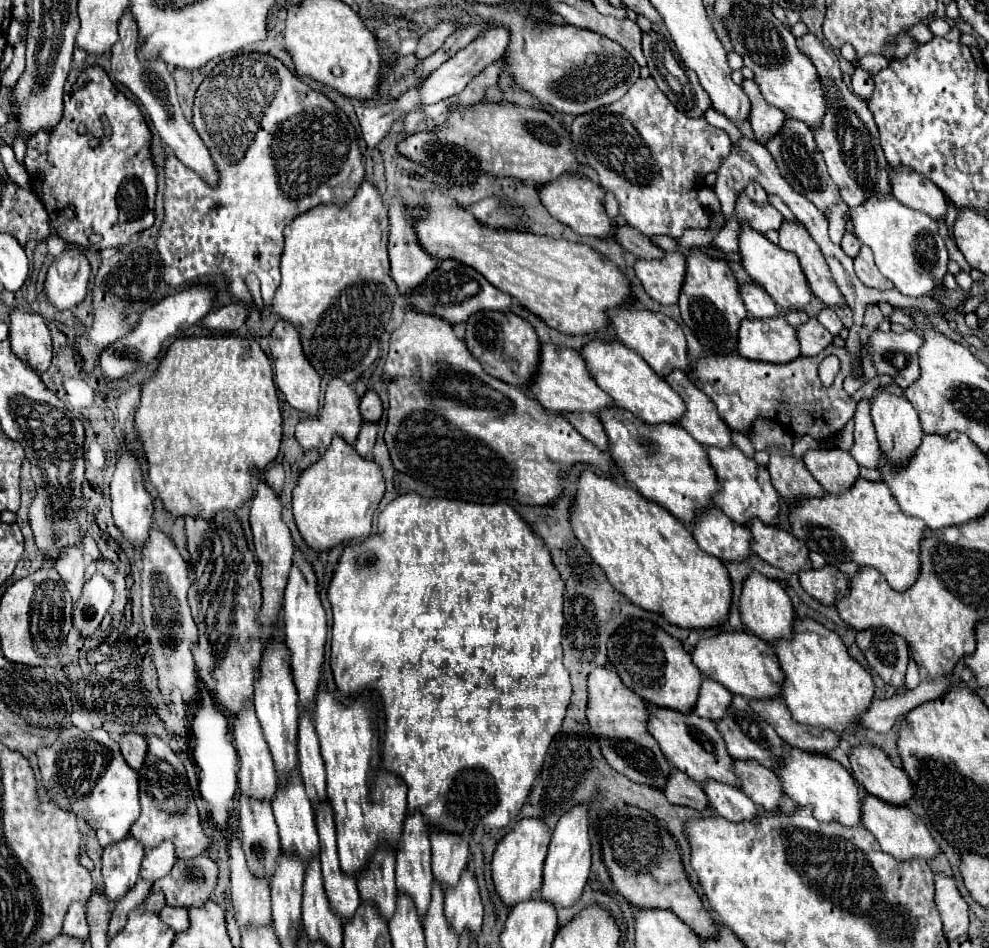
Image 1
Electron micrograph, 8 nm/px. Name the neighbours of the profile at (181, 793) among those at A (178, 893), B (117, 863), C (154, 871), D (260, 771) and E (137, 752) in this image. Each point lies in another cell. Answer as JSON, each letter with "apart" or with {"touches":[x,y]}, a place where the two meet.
{"A":{"touches":[190,857]},"B":{"touches":[138,840]},"C":{"touches":[162,842]},"D":"apart","E":{"touches":[146,752]}}

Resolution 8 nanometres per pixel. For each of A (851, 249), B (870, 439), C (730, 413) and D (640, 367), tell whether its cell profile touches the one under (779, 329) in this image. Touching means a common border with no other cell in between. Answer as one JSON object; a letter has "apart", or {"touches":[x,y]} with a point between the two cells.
{"A":"apart","B":"apart","C":{"touches":[765,361]},"D":"apart"}

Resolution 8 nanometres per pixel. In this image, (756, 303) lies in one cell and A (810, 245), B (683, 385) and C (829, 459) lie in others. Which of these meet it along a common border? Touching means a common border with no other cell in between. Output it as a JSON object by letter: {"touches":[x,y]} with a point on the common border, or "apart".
{"A":"apart","B":"apart","C":"apart"}

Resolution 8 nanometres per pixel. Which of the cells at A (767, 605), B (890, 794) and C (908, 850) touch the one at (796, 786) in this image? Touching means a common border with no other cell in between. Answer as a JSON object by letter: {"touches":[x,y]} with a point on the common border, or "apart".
{"A":"apart","B":{"touches":[858,782]},"C":{"touches":[861,808]}}

